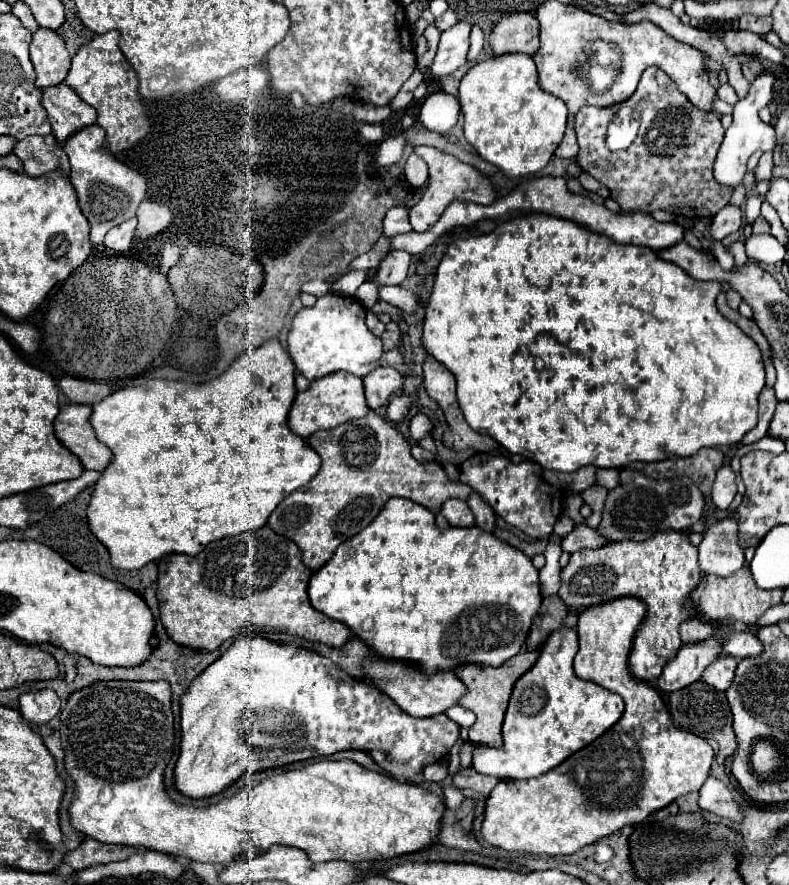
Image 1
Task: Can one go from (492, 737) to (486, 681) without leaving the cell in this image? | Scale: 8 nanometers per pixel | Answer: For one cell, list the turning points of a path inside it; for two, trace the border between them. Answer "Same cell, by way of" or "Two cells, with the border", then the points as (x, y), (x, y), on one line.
Same cell, by way of (493, 709)

